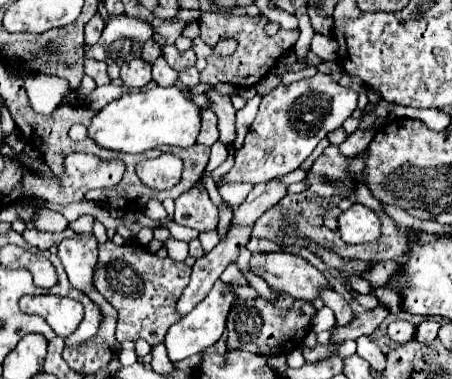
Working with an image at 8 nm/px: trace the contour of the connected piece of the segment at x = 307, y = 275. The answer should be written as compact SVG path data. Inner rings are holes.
M290 253L252 255L250 265L272 289L286 291L296 299L312 301L320 297L322 289L328 289L328 279L322 271Z

